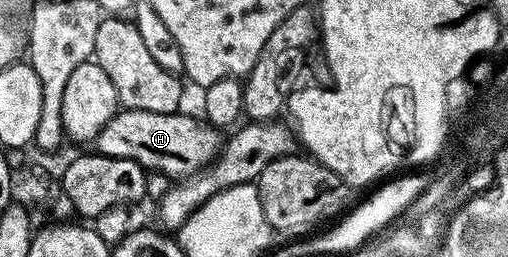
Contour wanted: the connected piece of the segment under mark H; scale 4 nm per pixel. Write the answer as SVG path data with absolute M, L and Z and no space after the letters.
M120 108L101 127L93 142L94 152L103 157L133 159L145 171L164 173L172 179L191 177L215 160L223 147L224 134L218 128L179 113L158 113Z

